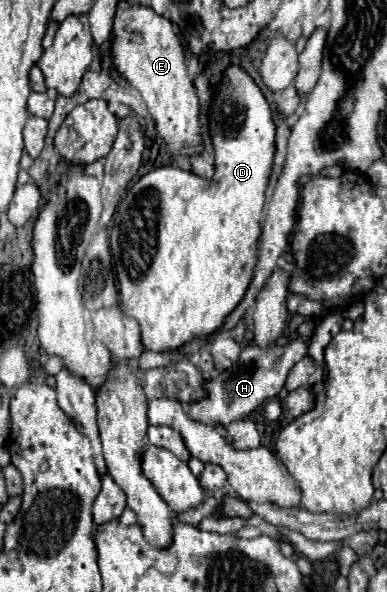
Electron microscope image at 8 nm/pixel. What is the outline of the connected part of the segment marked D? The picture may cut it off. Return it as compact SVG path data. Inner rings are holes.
M230 66L226 70L224 80L218 86L218 94L216 94L214 100L216 102L210 106L210 136L212 136L214 158L216 158L214 182L202 182L200 176L186 172L182 168L176 168L176 166L156 168L156 170L148 172L146 176L142 176L126 192L124 200L116 208L114 228L110 232L110 250L112 250L112 258L114 258L114 266L116 266L118 284L120 284L120 306L128 316L138 320L138 324L142 328L142 344L144 344L146 350L152 350L152 352L168 352L172 348L180 348L180 344L188 344L188 340L192 340L192 336L208 336L208 332L216 332L216 328L220 328L220 324L224 322L224 316L228 316L228 312L232 312L232 308L236 308L236 304L240 304L240 300L244 298L244 292L246 292L246 288L252 280L252 272L254 272L254 266L256 266L258 236L260 236L260 214L262 214L268 178L270 178L270 170L272 170L276 128L274 128L274 122L272 122L270 106L268 106L266 98L262 96L260 88L238 66Z

